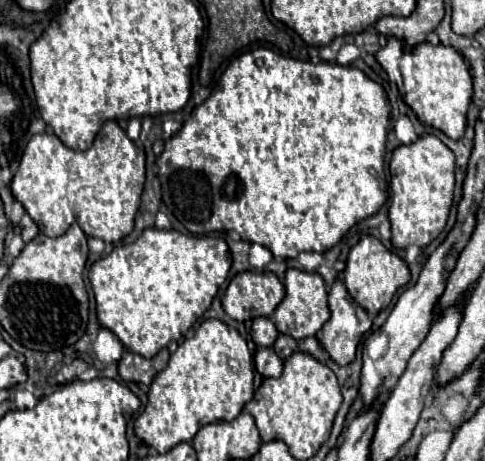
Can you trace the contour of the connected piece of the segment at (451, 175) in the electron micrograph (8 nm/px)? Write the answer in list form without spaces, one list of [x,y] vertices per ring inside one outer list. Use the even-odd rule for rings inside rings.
[[[422,135],[410,145],[400,145],[394,149],[389,163],[390,170],[390,207],[388,219],[391,224],[391,242],[396,249],[406,249],[410,245],[426,247],[432,243],[442,229],[446,227],[448,213],[452,207],[455,189],[455,156],[438,137],[434,135]]]

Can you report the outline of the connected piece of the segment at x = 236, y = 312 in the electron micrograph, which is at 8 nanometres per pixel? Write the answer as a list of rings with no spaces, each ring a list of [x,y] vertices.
[[[242,271],[230,281],[222,307],[232,319],[246,321],[272,315],[282,299],[284,285],[272,271]]]

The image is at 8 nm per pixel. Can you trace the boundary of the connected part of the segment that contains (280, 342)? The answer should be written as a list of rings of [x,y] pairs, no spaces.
[[[280,335],[280,337],[276,339],[276,343],[274,343],[274,351],[276,351],[276,355],[278,355],[280,359],[288,359],[296,349],[298,349],[298,345],[296,345],[296,339],[294,339],[294,337],[284,337],[284,335]]]

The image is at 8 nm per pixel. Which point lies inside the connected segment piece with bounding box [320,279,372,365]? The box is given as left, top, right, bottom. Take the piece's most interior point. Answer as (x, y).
(348, 323)

